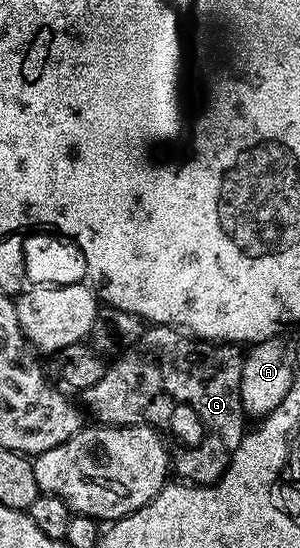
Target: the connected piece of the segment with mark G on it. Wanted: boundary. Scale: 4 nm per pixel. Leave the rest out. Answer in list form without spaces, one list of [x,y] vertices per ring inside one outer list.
[[[156,325],[147,328],[139,341],[132,347],[128,347],[128,351],[117,354],[107,364],[103,377],[94,384],[93,387],[81,390],[81,404],[84,406],[85,412],[95,417],[98,425],[149,425],[158,430],[163,438],[168,442],[170,450],[170,463],[175,474],[179,473],[179,478],[185,479],[187,482],[195,485],[212,485],[215,481],[219,481],[224,475],[224,471],[230,465],[232,455],[236,451],[236,447],[240,447],[243,437],[248,432],[248,421],[242,412],[242,400],[240,399],[240,379],[242,378],[242,359],[244,353],[239,346],[229,343],[215,343],[212,341],[203,341],[195,339],[193,336],[187,335],[183,330],[172,325]]]

